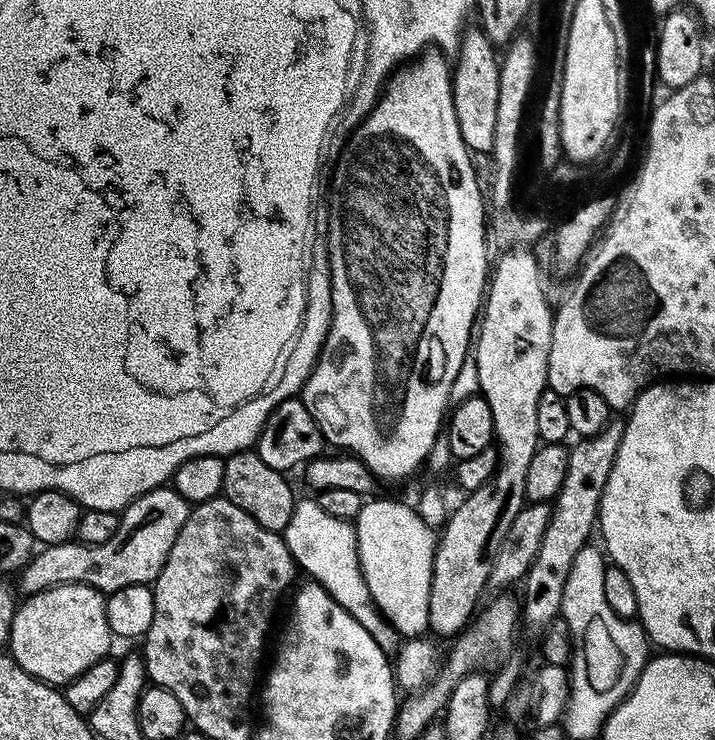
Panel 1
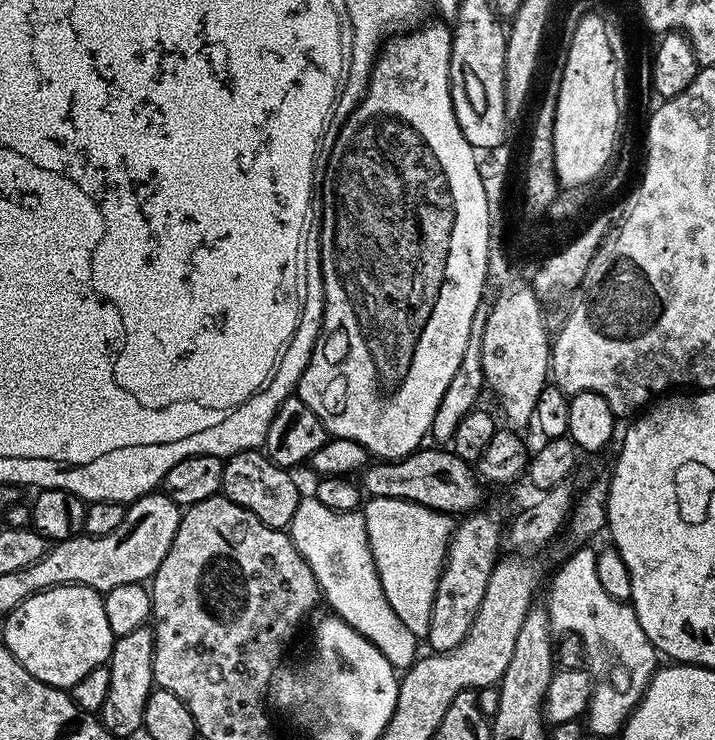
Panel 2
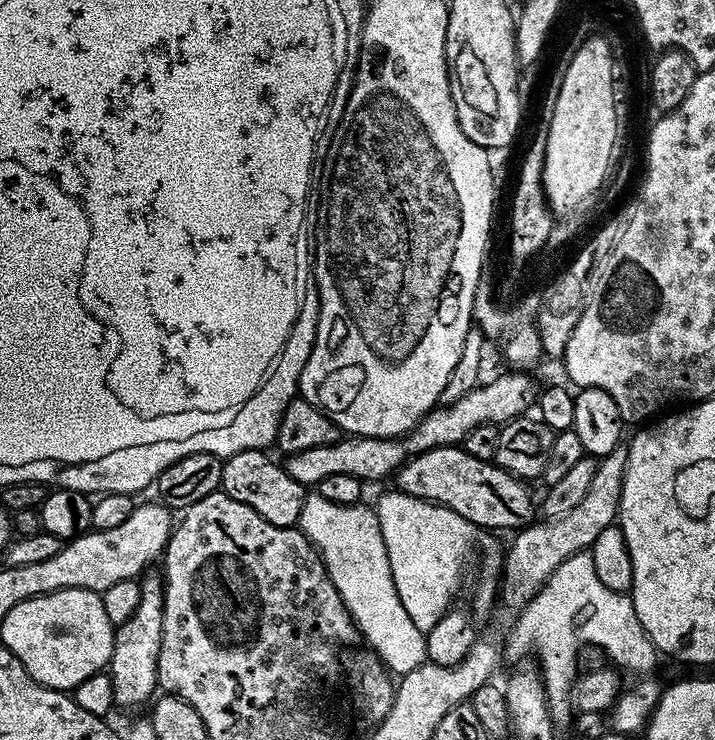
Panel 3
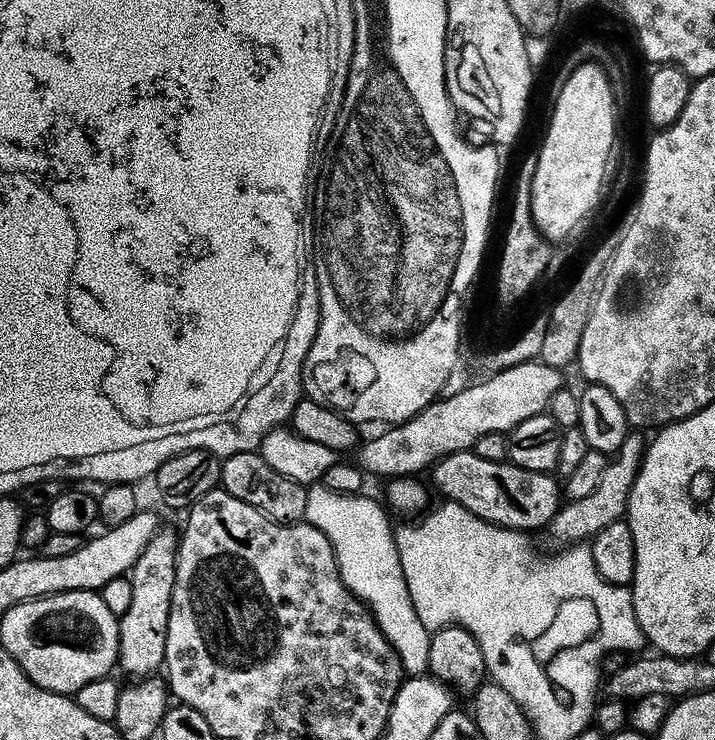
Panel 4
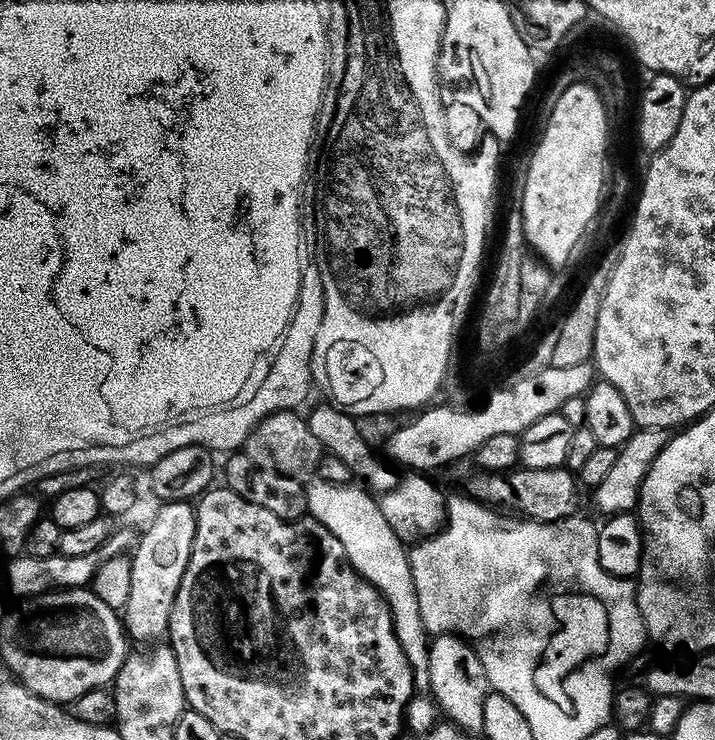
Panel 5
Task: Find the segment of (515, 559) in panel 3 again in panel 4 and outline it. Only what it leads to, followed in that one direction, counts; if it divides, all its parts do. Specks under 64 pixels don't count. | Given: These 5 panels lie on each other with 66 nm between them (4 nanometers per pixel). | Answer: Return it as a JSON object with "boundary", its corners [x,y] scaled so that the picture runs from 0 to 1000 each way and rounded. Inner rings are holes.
{"boundary":[[[880,582],[877,592],[864,603],[862,611],[855,612],[848,635],[842,635],[842,646],[836,646],[836,657],[820,668],[820,673],[790,680],[775,695],[768,705],[764,723],[778,734],[778,738],[793,738],[827,731],[838,718],[860,703],[873,703],[878,689],[881,662],[887,657],[887,646],[901,623],[903,595],[894,582]]]}

